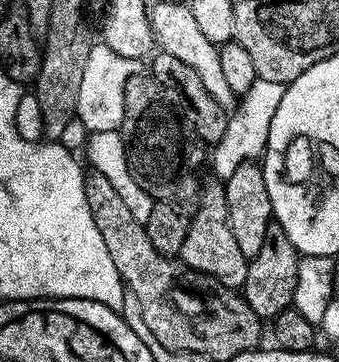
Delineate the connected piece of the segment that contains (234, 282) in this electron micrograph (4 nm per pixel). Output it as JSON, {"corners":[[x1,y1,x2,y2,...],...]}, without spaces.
{"corners":[[215,177,209,178,202,184,197,202,190,216,191,224,177,254,178,258,193,271,200,271,217,281,221,285,242,288,247,276,249,260,245,253,241,253,237,240,233,238,233,229,229,229,229,205,225,201,225,186]]}

